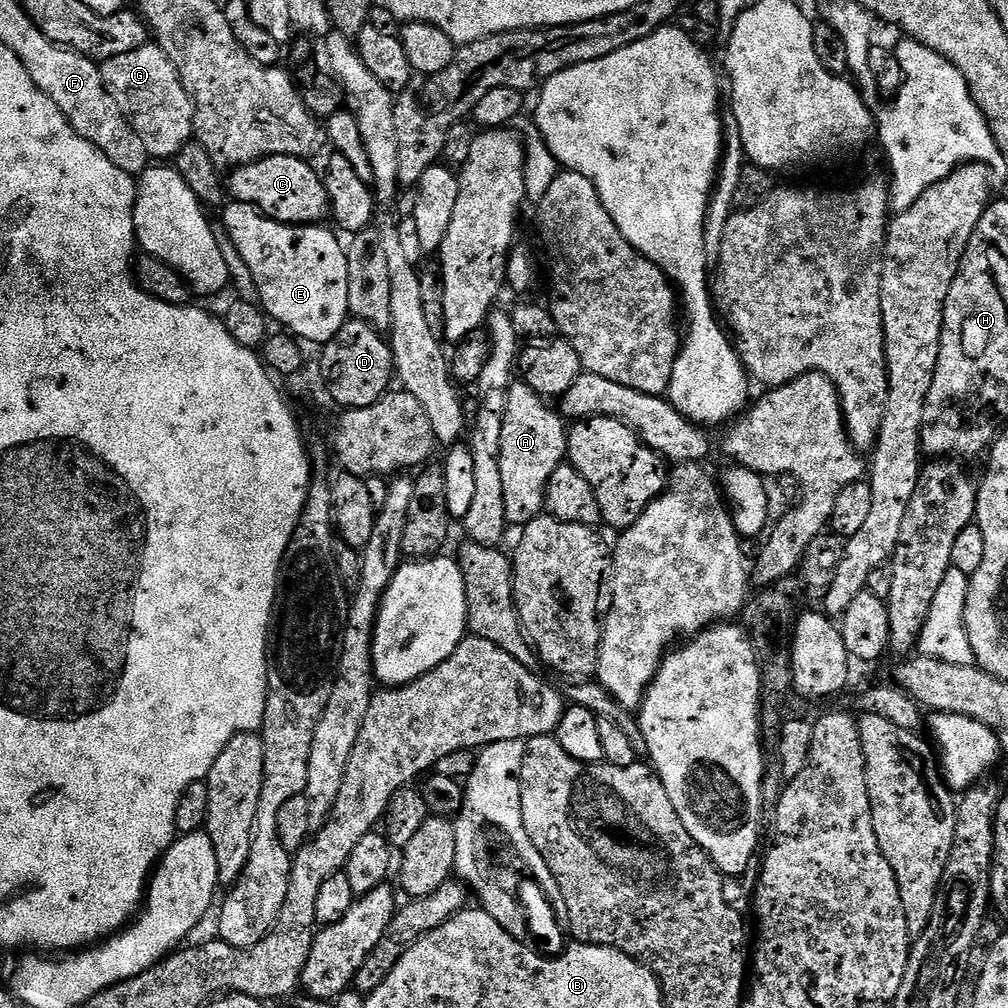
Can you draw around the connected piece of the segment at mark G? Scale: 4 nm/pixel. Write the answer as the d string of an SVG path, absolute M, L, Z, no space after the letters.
M155 43L143 44L138 50L103 61L100 73L104 89L138 134L153 161L171 161L182 146L193 139L196 108L192 105L192 97L186 94L174 62L170 62L168 55Z

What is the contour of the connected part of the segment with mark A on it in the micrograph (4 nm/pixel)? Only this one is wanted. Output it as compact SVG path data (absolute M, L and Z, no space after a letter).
M523 382L513 383L511 390L508 391L506 418L502 426L500 469L502 470L502 502L506 506L508 524L512 526L526 525L545 511L544 499L550 474L554 474L554 470L558 470L558 466L565 463L568 455L568 428L565 417L555 407L548 408L548 404L549 401L545 397L530 390L530 386L526 386Z

